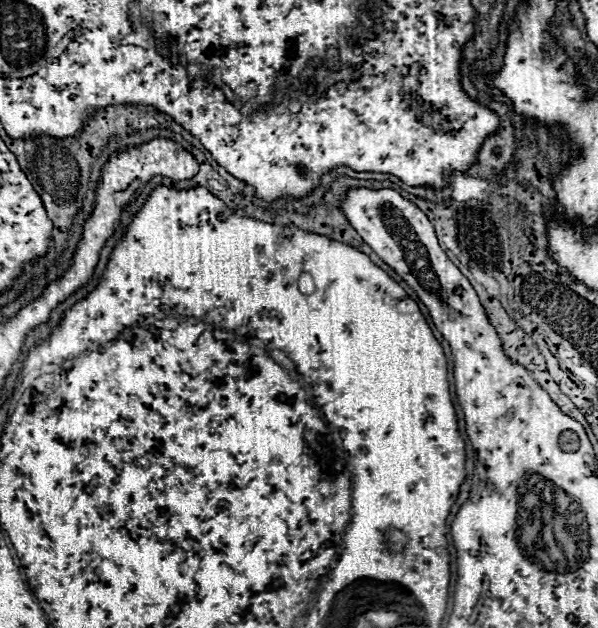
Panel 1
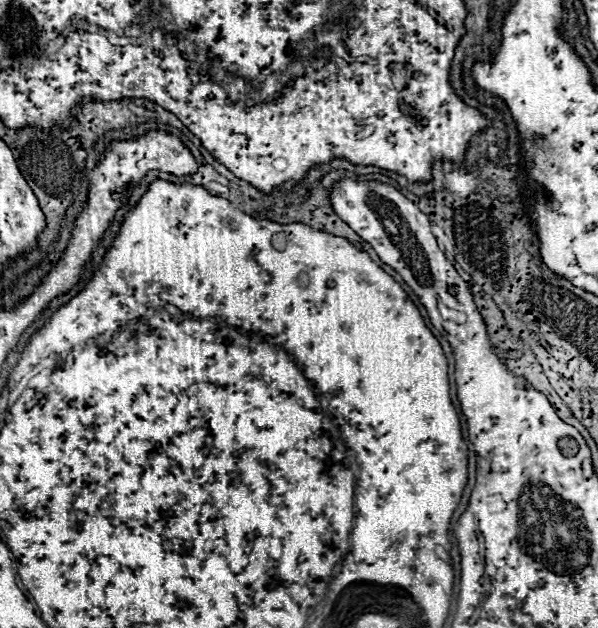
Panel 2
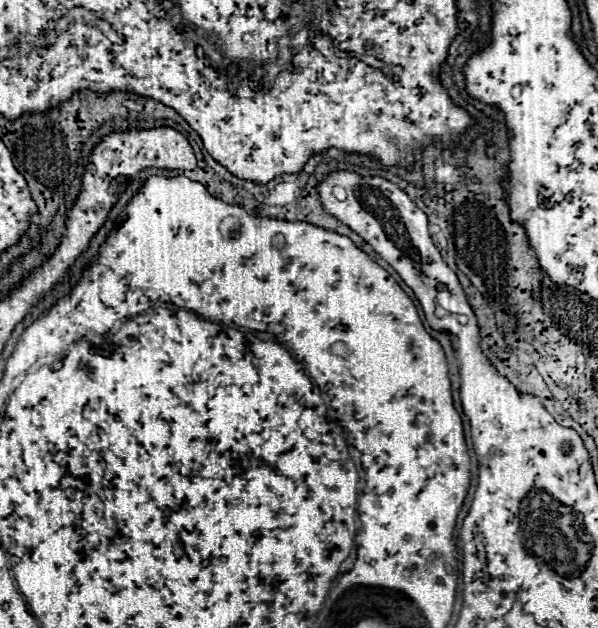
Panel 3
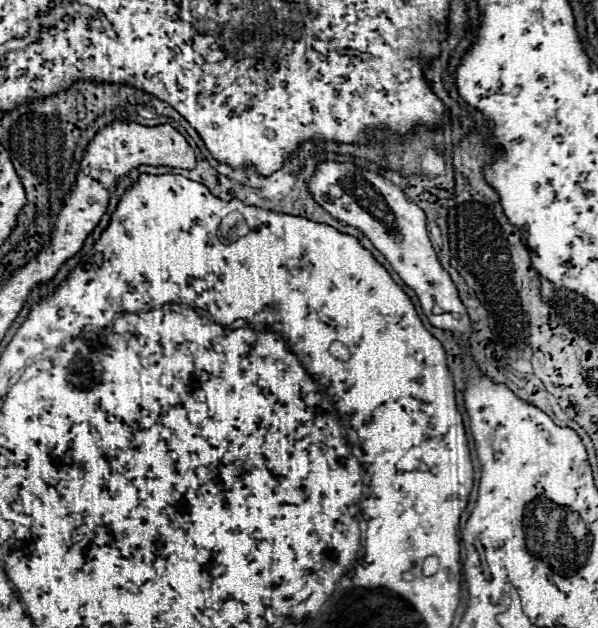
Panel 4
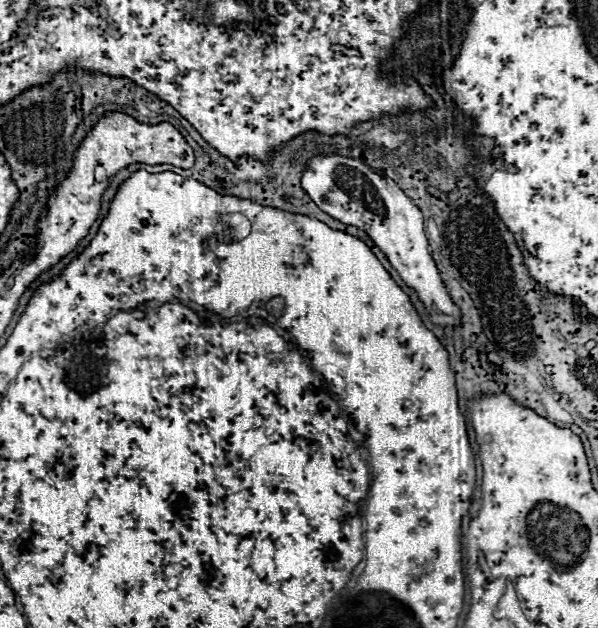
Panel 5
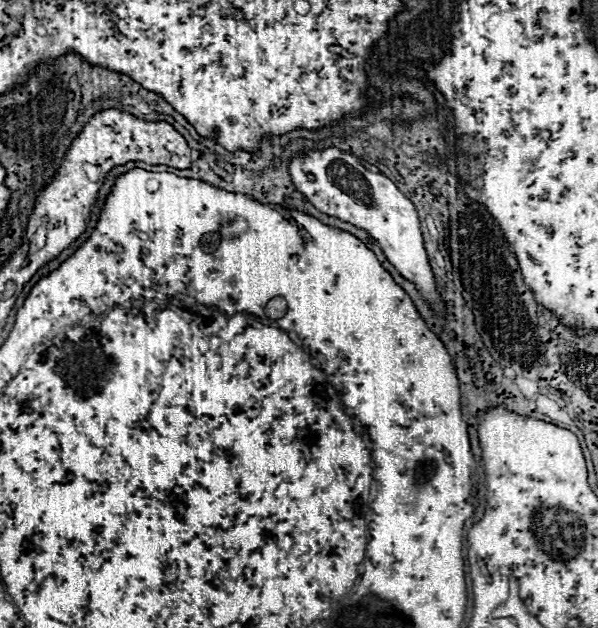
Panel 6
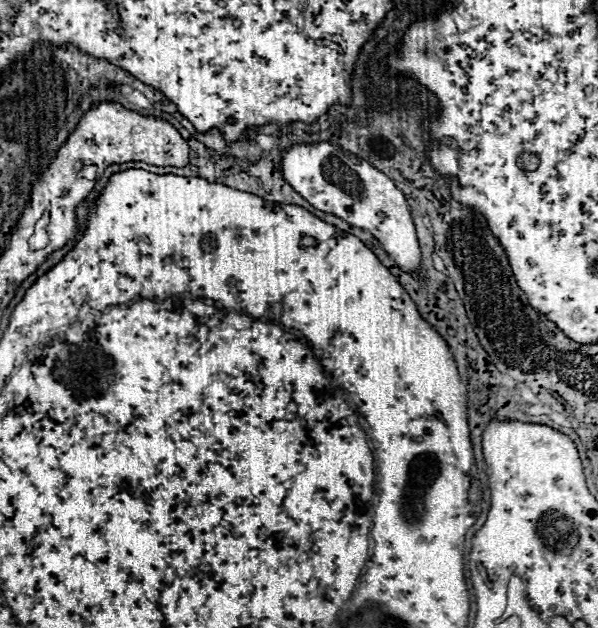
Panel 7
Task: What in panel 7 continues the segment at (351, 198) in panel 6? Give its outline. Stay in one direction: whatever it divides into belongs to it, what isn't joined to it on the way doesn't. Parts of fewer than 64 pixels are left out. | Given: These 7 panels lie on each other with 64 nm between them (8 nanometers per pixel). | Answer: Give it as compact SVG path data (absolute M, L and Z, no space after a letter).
M332 142L294 144L284 150L280 172L314 208L336 214L348 224L372 232L386 252L398 260L400 268L406 268L406 272L416 272L420 268L420 248L406 198L386 174L372 168L366 160Z

